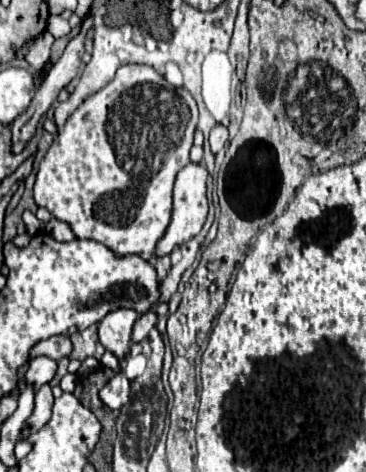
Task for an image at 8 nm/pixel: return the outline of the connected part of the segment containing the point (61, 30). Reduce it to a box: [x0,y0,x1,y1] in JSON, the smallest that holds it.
[48,16,70,38]

